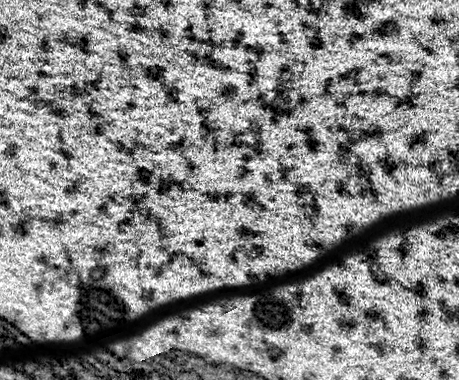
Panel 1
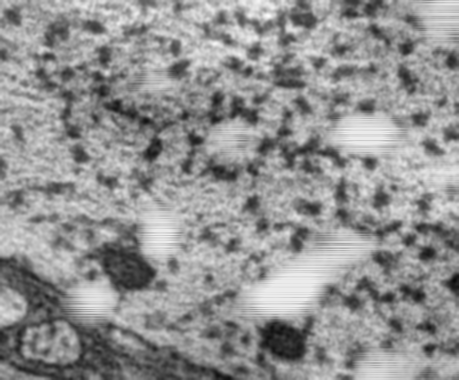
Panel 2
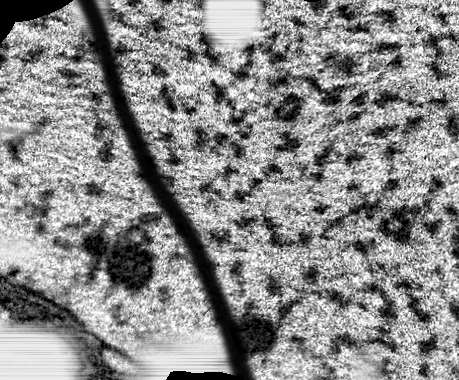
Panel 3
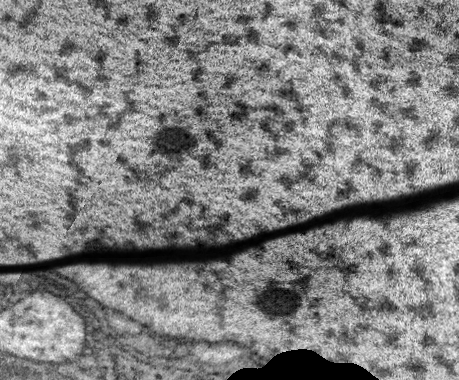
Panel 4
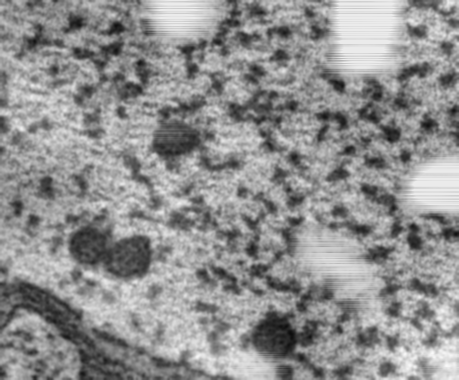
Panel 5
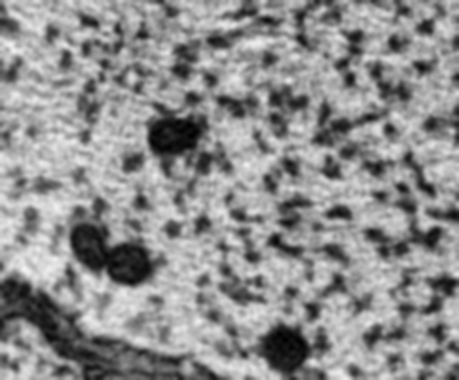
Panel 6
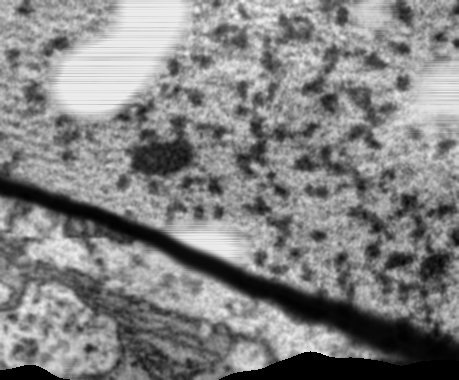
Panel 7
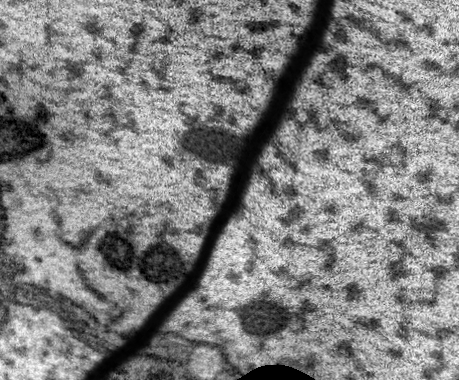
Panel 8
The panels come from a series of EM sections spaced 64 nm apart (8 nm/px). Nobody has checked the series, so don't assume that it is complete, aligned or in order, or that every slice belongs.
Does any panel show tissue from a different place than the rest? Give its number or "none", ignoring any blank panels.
none

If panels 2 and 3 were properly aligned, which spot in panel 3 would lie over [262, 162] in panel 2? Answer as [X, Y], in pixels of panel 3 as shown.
[250, 193]

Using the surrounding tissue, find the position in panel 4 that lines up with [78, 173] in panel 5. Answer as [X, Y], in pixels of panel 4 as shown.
[70, 206]

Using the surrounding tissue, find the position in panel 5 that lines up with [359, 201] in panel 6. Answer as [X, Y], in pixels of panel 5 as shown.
[358, 198]

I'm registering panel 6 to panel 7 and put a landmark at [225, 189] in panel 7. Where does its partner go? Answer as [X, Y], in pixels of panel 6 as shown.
[240, 168]

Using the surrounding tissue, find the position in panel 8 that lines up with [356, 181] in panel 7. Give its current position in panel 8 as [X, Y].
[360, 153]

